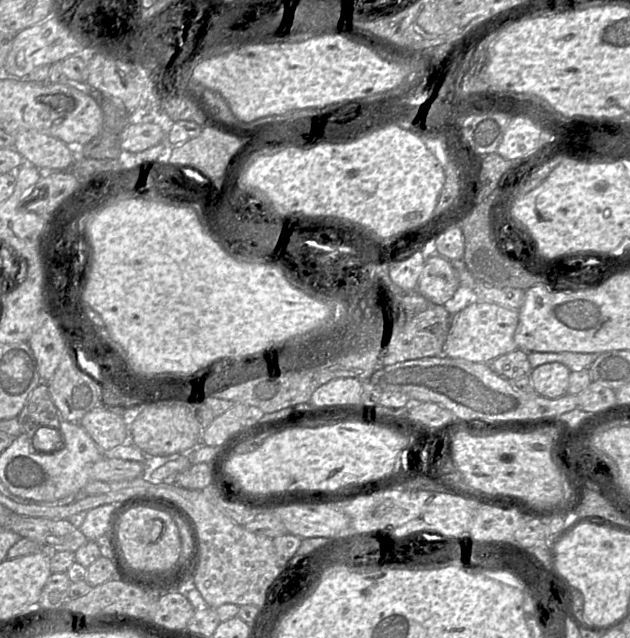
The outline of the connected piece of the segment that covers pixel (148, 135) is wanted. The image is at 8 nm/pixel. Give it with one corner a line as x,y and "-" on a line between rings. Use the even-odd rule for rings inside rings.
130,124
120,135
120,147
123,152
138,153
159,144
164,139
165,133
158,124

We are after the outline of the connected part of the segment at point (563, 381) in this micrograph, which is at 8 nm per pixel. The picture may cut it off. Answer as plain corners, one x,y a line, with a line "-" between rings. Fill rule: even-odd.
550,362
532,369
530,378
539,395
556,399
567,394
570,373
566,365
560,362

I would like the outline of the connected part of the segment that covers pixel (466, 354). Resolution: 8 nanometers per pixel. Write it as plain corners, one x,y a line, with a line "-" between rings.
476,302
451,317
443,355
489,364
499,356
518,349
514,338
518,322
519,310
510,310
495,303

